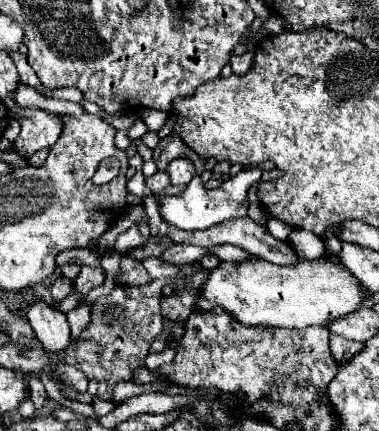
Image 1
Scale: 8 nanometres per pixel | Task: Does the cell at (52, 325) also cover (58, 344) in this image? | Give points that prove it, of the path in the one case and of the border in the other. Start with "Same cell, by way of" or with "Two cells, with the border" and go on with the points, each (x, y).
Same cell, by way of (57, 335)

